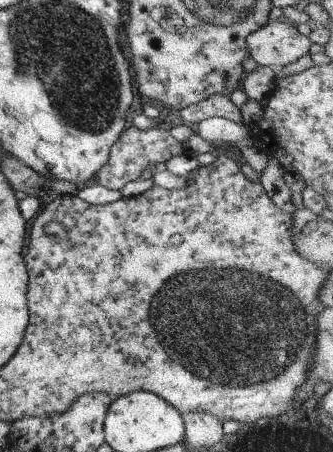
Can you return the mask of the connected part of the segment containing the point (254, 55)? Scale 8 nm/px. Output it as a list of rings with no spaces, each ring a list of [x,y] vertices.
[[[278,19],[269,20],[264,27],[259,27],[256,31],[250,33],[250,35],[247,35],[245,42],[250,58],[260,66],[275,68],[275,70],[282,68],[287,63],[300,59],[302,55],[306,55],[311,44],[308,41],[308,36],[300,34],[296,30],[295,25],[278,21]]]

